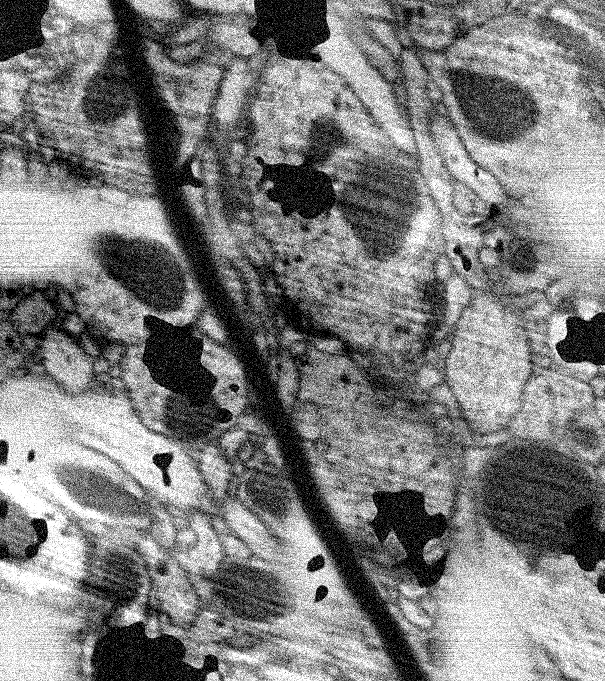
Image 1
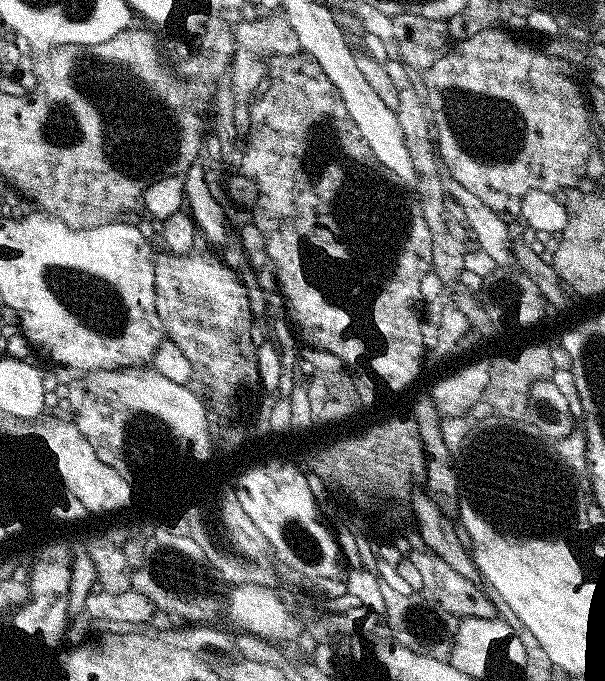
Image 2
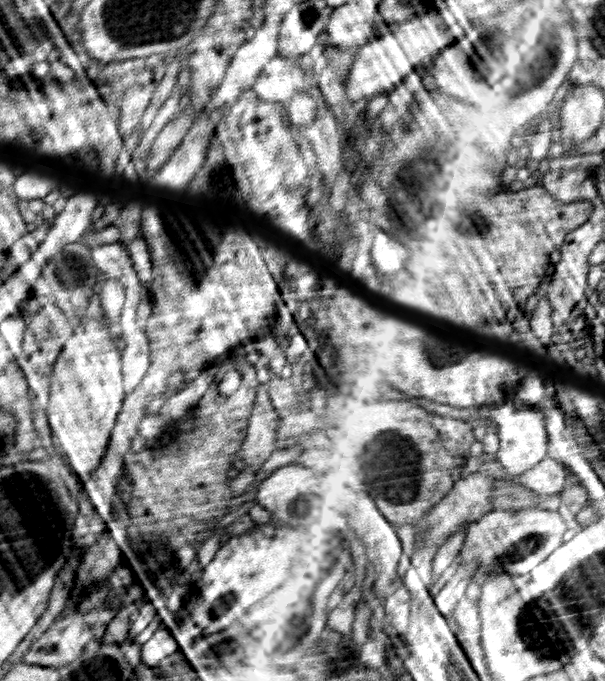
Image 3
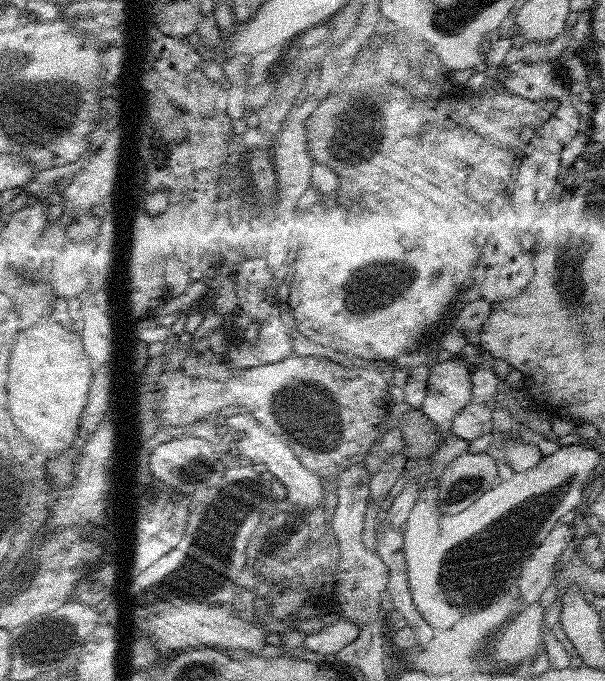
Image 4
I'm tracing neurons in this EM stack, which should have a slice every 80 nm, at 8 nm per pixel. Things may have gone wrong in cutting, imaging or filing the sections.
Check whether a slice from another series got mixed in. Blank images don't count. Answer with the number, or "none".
none

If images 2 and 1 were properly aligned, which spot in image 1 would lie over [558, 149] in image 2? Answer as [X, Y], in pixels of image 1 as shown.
[573, 129]

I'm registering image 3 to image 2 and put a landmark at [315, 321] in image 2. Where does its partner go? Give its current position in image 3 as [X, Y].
[250, 312]

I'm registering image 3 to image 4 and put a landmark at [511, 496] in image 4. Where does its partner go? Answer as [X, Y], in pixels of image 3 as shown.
[584, 552]

